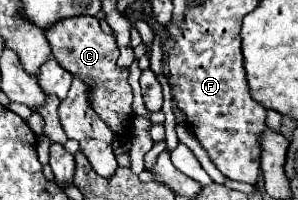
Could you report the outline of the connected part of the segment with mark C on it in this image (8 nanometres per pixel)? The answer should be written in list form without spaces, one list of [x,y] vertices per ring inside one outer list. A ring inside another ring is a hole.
[[[75,16],[65,18],[63,22],[55,22],[51,30],[45,30],[45,36],[51,44],[53,58],[61,68],[65,68],[69,74],[81,78],[81,82],[91,86],[89,98],[91,108],[103,118],[103,122],[115,132],[115,134],[127,134],[131,128],[131,102],[133,102],[133,90],[127,82],[129,70],[117,68],[117,40],[111,34],[105,34],[99,26],[99,22],[93,16]]]

